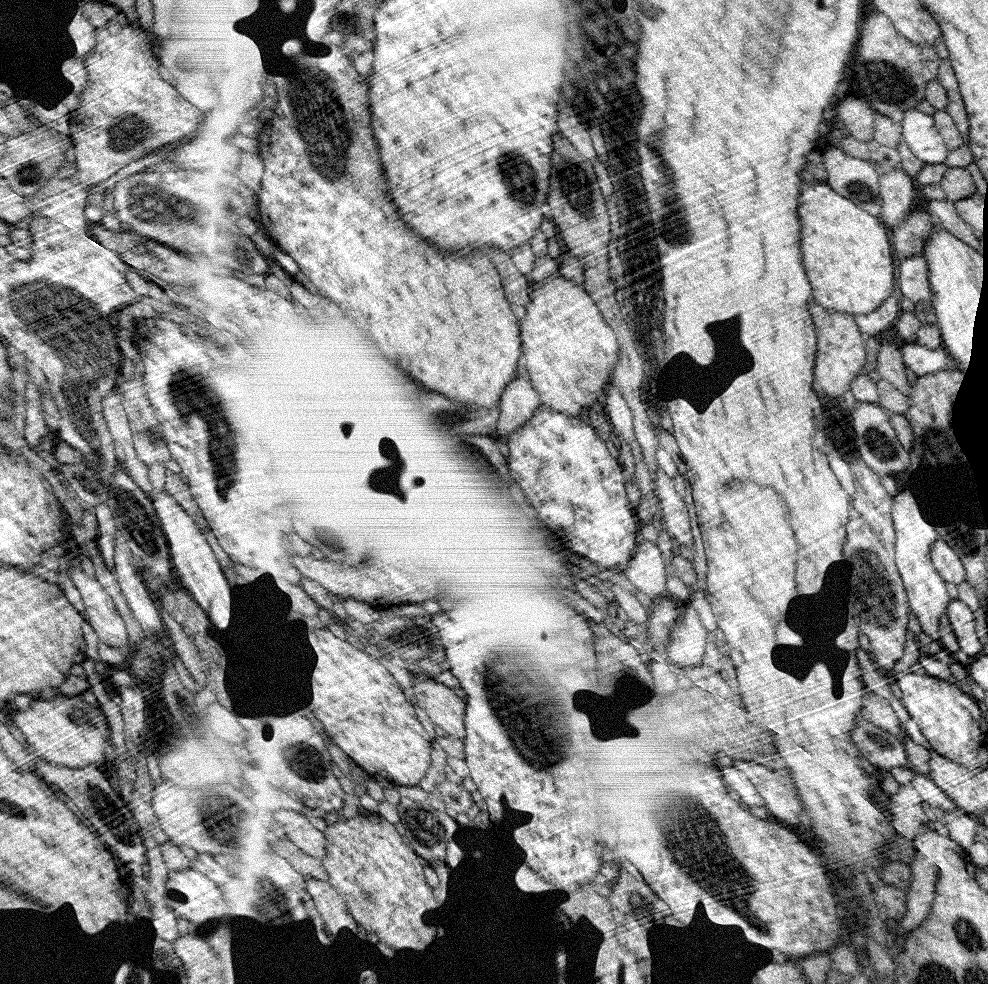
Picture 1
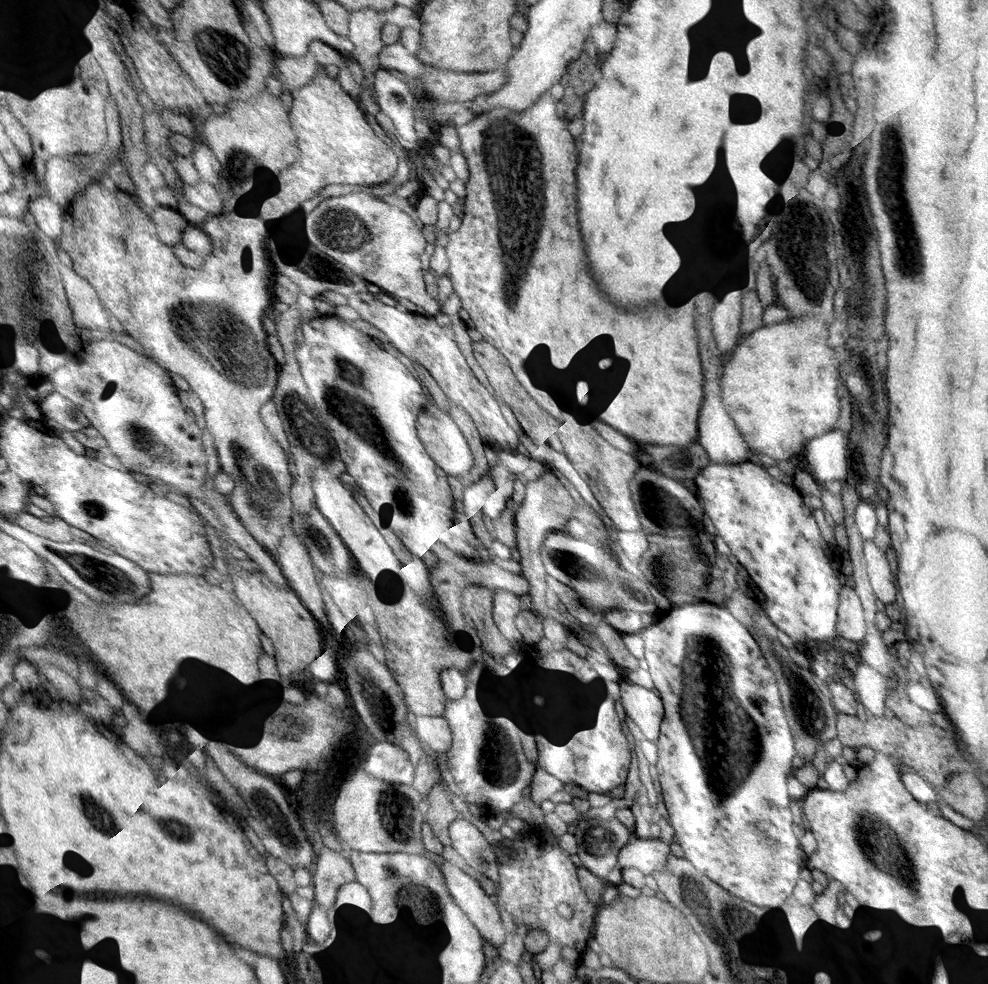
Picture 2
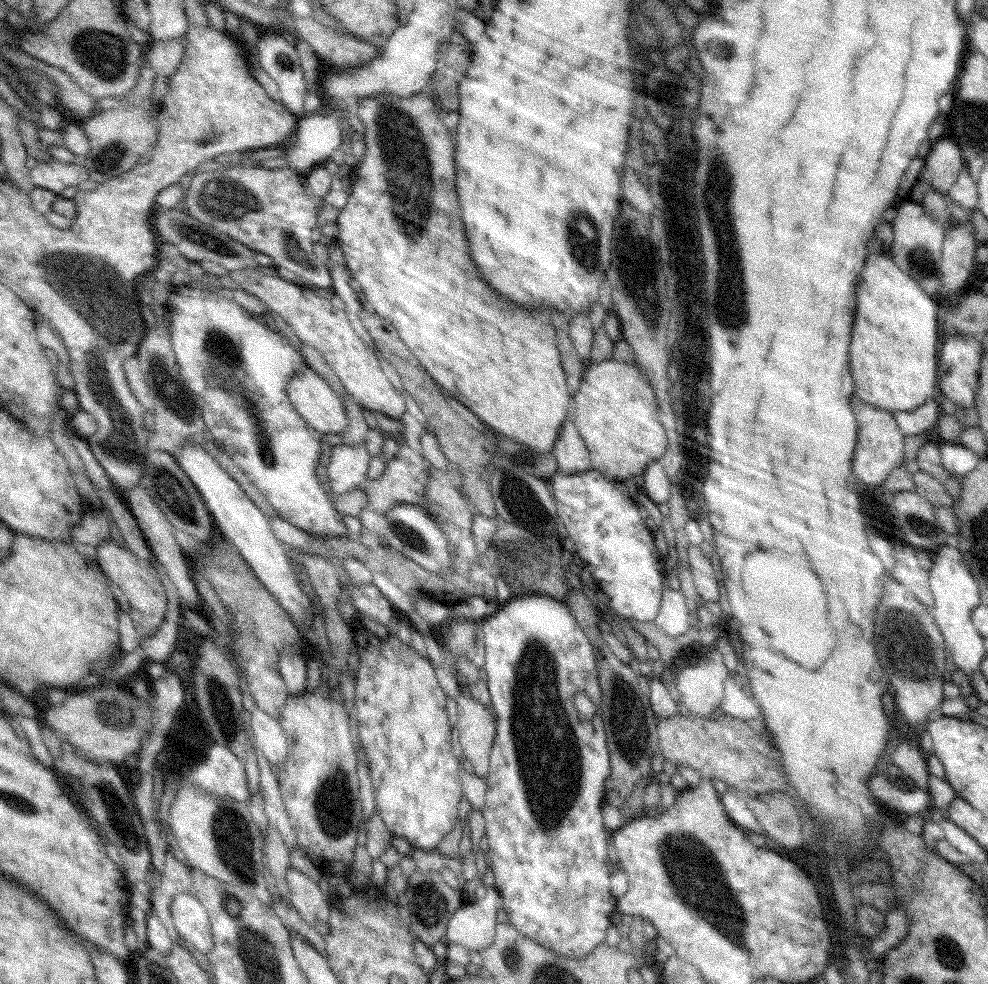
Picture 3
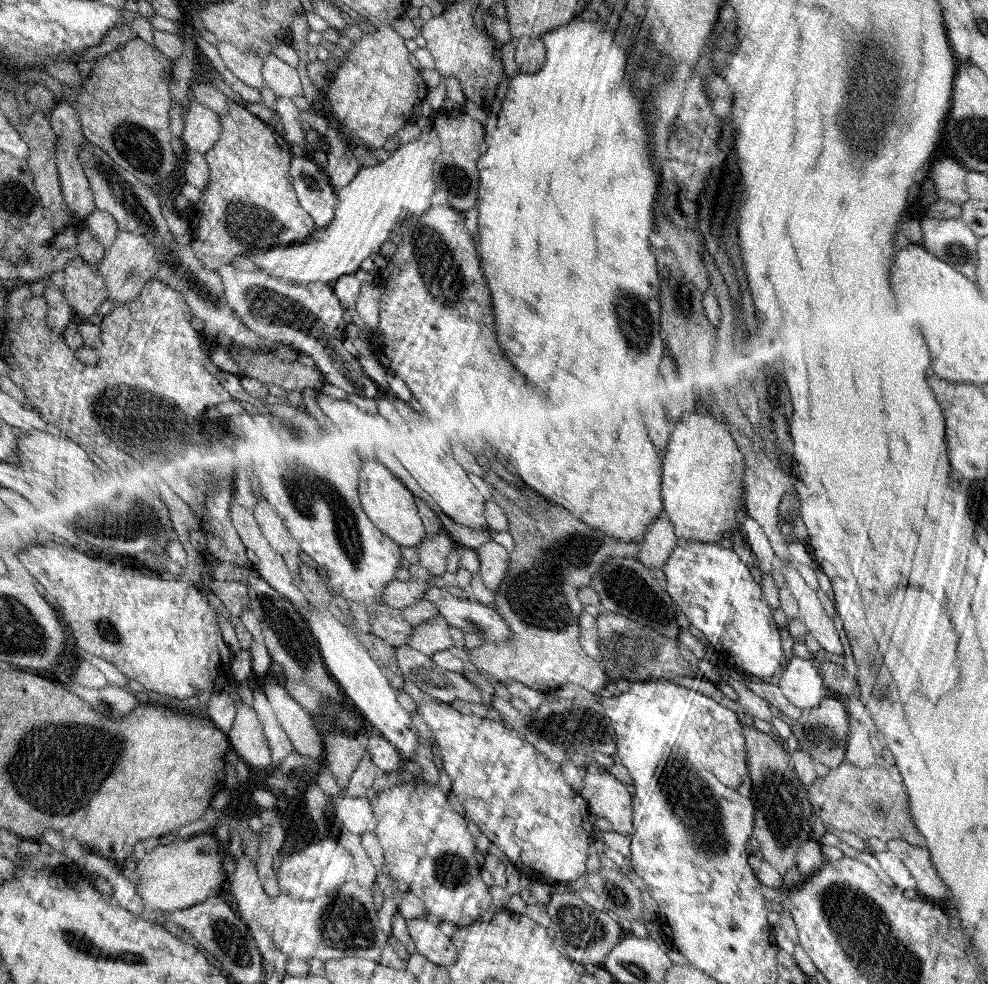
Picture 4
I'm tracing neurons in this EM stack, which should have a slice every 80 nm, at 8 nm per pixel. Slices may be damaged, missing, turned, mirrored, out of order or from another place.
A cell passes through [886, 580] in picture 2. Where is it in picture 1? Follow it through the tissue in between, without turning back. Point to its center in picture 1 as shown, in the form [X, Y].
[675, 514]

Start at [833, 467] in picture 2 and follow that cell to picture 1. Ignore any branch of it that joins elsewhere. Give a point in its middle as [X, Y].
[619, 414]

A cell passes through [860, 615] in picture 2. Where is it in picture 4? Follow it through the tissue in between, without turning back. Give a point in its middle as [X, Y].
[801, 685]

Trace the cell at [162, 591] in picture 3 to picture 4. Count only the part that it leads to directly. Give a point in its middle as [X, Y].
[246, 735]

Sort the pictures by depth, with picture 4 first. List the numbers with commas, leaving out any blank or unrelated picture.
4, 1, 3, 2

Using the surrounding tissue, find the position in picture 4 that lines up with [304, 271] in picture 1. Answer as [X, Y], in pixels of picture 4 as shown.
[414, 395]

